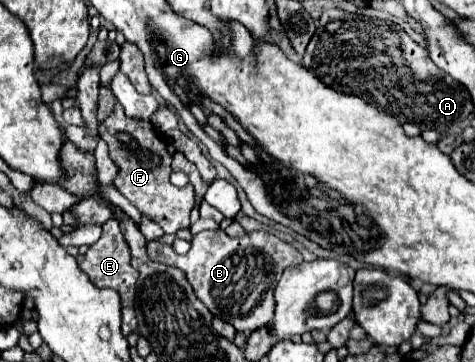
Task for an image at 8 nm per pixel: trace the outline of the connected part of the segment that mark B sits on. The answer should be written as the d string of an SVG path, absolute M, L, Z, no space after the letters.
M202 230L192 238L192 248L186 256L178 256L172 246L158 240L148 242L148 256L154 262L180 268L192 284L200 302L214 314L236 328L250 334L256 328L272 322L276 300L274 288L284 268L300 264L302 254L288 242L268 232L248 232L242 238L230 238L224 230Z

